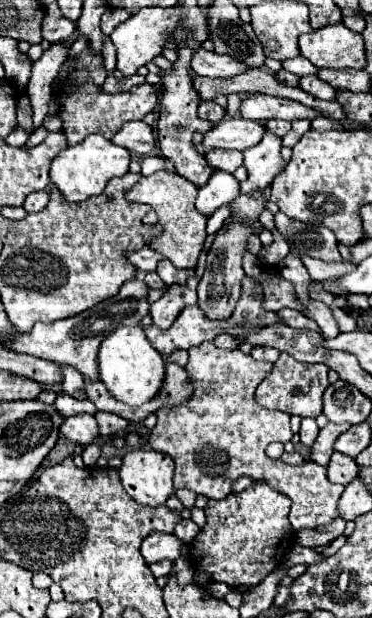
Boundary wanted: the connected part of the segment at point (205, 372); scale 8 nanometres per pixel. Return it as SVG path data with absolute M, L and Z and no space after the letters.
M207 341L199 347L191 347L185 365L193 383L191 399L179 403L179 407L161 407L157 411L157 425L149 433L149 445L173 457L175 489L185 487L209 499L225 499L233 491L233 483L249 475L293 501L289 521L295 531L319 529L339 517L339 497L345 485L331 483L327 469L315 461L305 461L295 467L265 455L265 447L271 441L291 441L293 437L287 413L269 411L253 399L257 385L271 369L273 365L269 361L255 361L239 349L225 351Z

